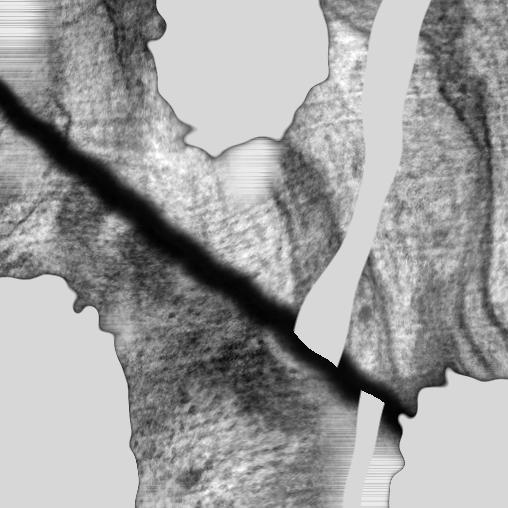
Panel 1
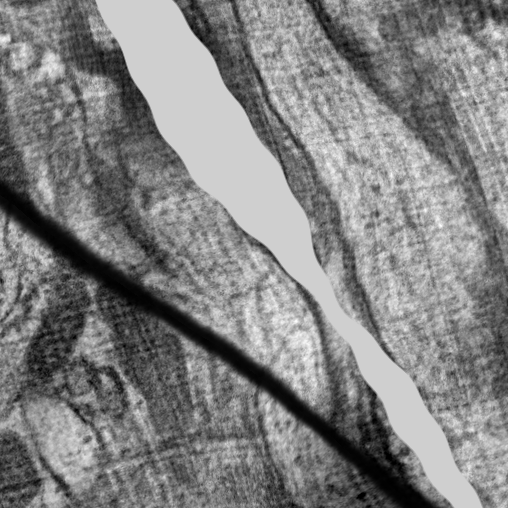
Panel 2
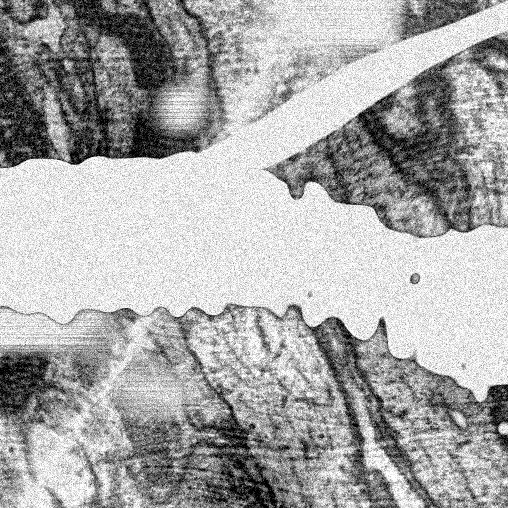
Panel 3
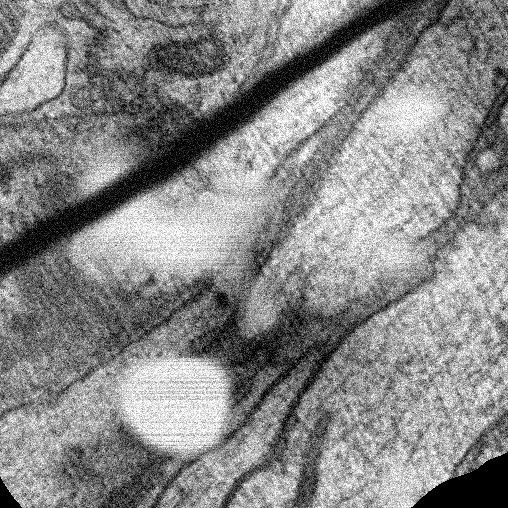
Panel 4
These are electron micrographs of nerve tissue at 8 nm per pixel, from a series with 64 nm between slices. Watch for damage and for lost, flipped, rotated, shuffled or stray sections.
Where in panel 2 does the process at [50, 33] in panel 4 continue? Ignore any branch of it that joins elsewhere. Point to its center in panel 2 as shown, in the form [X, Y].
[70, 448]

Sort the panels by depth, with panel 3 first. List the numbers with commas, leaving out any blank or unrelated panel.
3, 2, 1, 4

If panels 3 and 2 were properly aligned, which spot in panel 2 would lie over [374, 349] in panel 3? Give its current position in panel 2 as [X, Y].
[391, 316]

